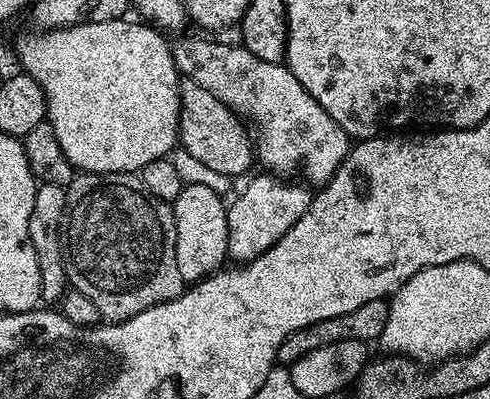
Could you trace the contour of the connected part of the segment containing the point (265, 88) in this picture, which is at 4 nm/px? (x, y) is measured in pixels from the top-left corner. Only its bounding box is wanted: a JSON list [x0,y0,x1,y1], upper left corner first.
[171,36,350,188]

